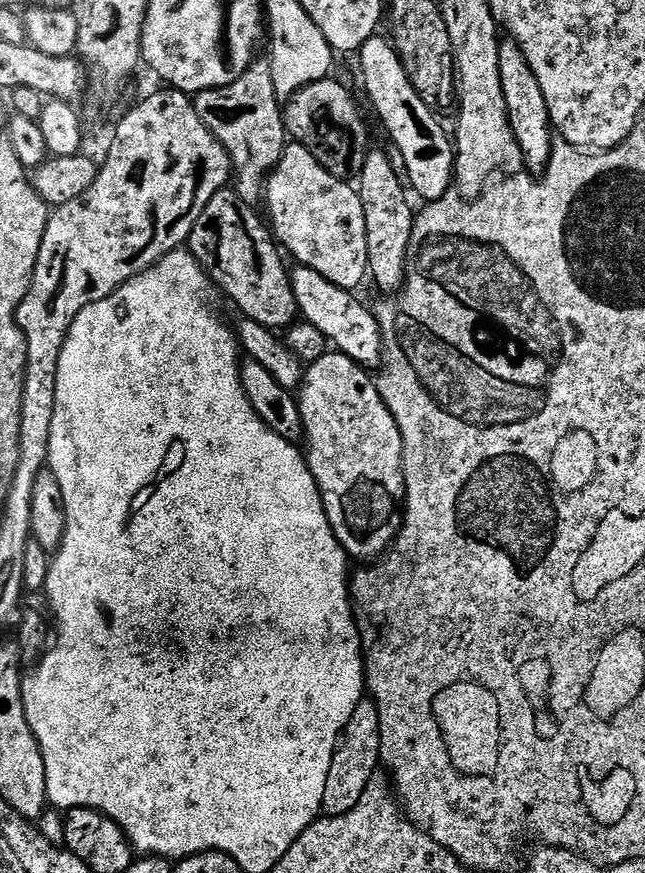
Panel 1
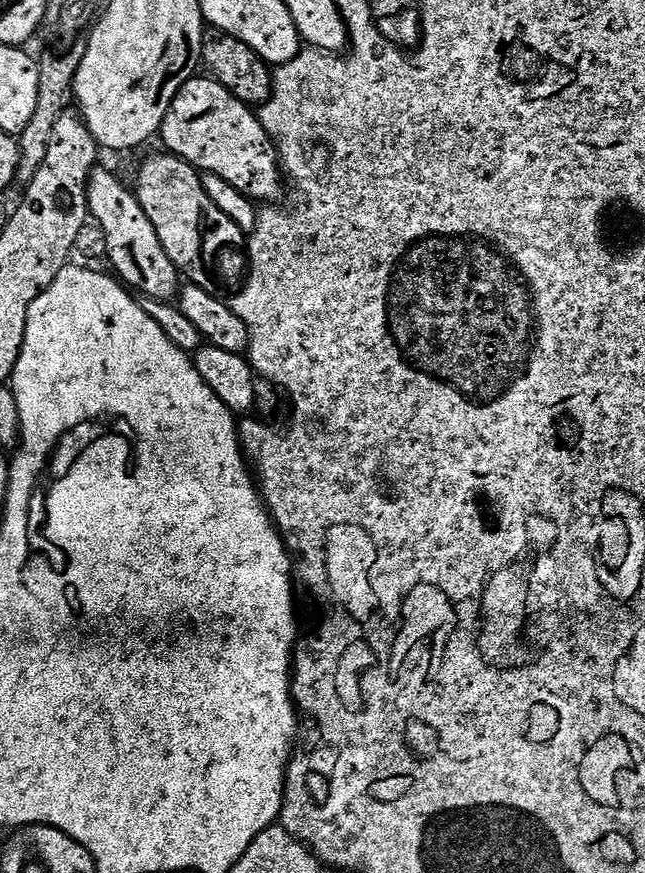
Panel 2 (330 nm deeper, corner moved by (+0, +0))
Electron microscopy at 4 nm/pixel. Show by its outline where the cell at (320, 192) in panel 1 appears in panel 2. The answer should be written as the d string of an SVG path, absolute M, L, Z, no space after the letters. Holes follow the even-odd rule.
M193 78L178 90L166 118L162 122L158 136L164 139L164 144L169 153L180 156L188 164L194 165L201 173L209 172L218 178L226 178L234 190L253 202L276 202L286 189L282 179L282 169L276 154L276 145L266 134L259 115L249 105L244 104L226 86L211 78Z

